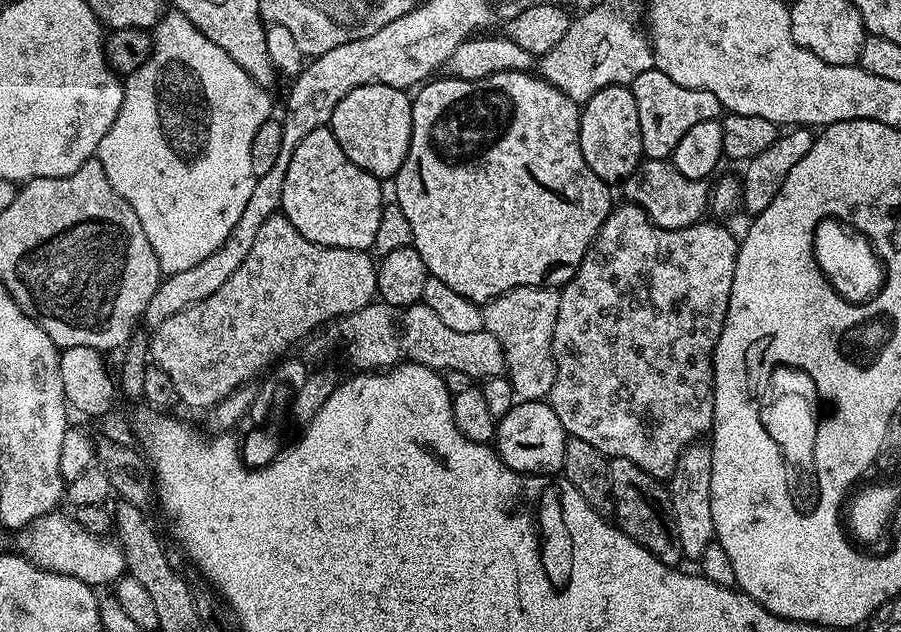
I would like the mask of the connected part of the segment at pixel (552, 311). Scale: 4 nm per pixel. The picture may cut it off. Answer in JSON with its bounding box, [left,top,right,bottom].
[483,286,560,400]

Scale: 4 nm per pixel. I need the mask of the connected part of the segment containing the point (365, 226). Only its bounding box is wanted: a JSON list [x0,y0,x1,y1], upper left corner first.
[279,126,386,252]

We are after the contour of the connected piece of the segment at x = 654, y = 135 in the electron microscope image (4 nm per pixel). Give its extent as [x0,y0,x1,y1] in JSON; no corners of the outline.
[631,67,722,160]

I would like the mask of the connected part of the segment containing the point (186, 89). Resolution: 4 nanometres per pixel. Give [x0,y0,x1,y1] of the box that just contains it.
[95,10,273,276]

